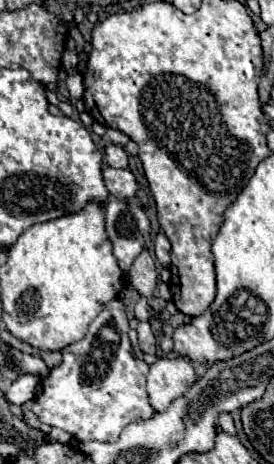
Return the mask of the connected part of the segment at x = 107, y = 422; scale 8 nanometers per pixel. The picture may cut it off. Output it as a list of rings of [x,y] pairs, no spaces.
[[[112,299],[90,323],[86,337],[62,349],[62,365],[52,369],[50,375],[42,381],[42,389],[36,395],[32,407],[34,415],[46,425],[60,427],[72,433],[78,441],[116,441],[116,437],[128,423],[152,417],[154,409],[150,407],[146,393],[148,365],[142,359],[132,357],[130,349],[132,345],[128,339],[128,317],[124,311],[124,303],[120,299]]]

